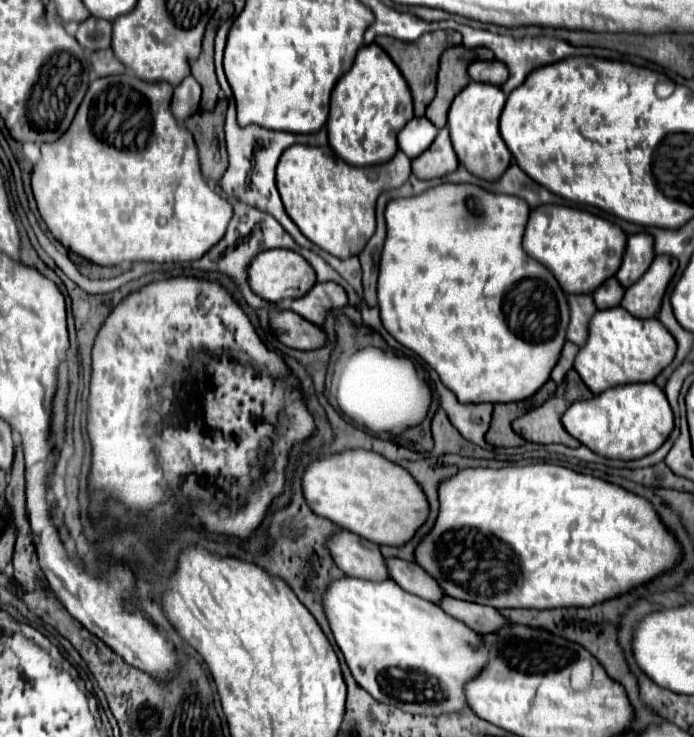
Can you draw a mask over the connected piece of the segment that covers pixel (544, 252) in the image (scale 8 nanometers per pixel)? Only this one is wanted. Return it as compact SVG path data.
M545 204L543 208L531 208L529 222L523 236L523 250L551 270L559 280L565 294L591 294L603 280L615 276L627 236L623 230L599 216L593 216L579 208Z

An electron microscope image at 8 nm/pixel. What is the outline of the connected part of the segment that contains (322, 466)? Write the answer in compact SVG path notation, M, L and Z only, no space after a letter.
M363 448L343 450L309 462L301 488L307 506L315 514L375 544L401 546L409 542L429 514L425 494L413 476L381 454Z

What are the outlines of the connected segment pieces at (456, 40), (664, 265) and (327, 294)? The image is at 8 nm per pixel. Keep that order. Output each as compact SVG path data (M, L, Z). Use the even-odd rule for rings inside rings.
M437 30L437 32L421 36L415 42L401 42L401 40L395 40L389 36L379 36L379 38L375 38L375 42L391 56L391 60L395 60L397 68L403 72L403 78L407 80L411 94L413 94L415 116L425 116L427 106L435 98L435 78L437 78L437 70L439 70L439 58L449 46L461 44L461 34L455 30Z
M655 256L645 276L625 290L621 306L635 318L653 318L659 312L663 294L671 276L675 274L675 262L671 256Z
M317 282L313 290L305 296L291 300L289 308L309 320L315 326L321 326L325 320L325 312L331 308L341 308L347 304L345 290L335 282Z

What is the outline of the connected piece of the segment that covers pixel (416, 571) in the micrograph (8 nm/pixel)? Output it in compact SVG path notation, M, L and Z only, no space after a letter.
M385 558L385 566L389 570L389 578L395 580L403 590L415 596L423 596L429 602L439 602L443 598L443 590L439 590L439 584L415 562Z

